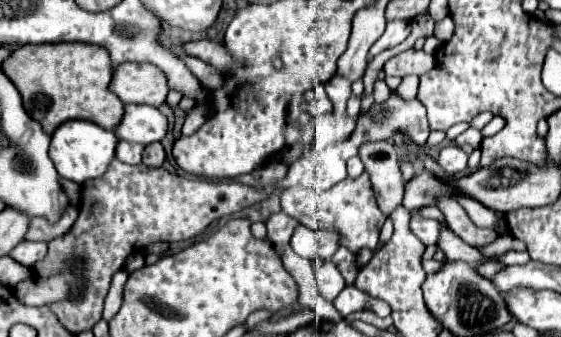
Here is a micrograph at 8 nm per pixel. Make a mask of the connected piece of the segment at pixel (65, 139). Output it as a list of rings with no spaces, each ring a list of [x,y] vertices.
[[[70,119],[54,131],[50,143],[50,159],[54,161],[54,167],[60,177],[70,179],[74,183],[84,183],[88,179],[98,179],[106,173],[110,161],[116,157],[116,145],[118,137],[114,131],[106,131],[92,121]]]

